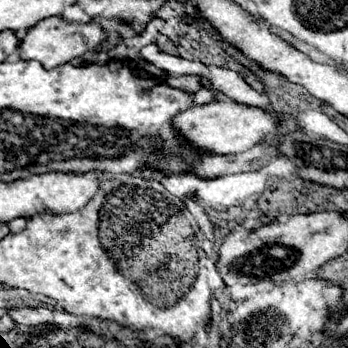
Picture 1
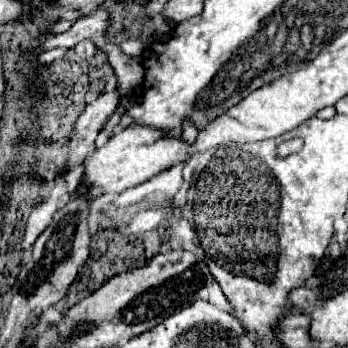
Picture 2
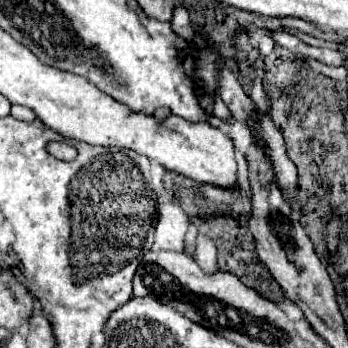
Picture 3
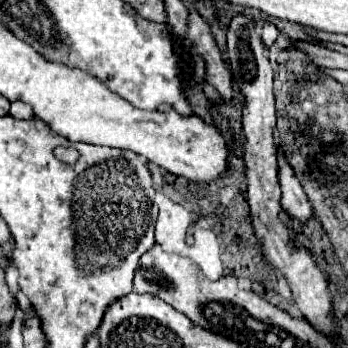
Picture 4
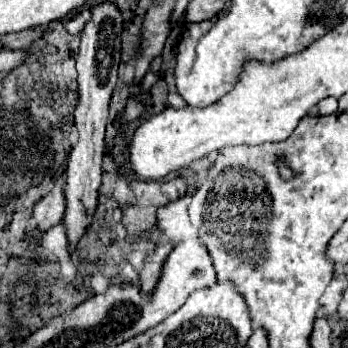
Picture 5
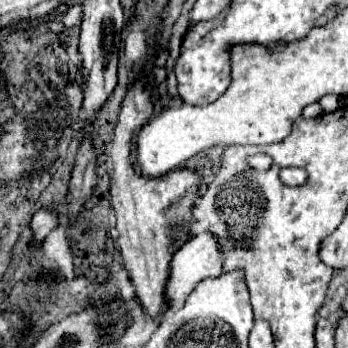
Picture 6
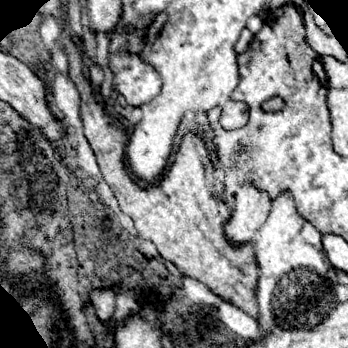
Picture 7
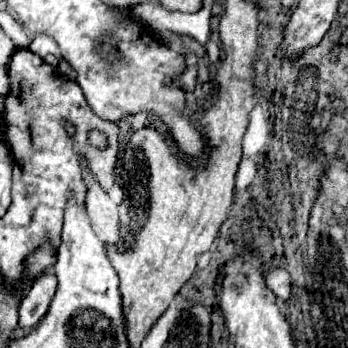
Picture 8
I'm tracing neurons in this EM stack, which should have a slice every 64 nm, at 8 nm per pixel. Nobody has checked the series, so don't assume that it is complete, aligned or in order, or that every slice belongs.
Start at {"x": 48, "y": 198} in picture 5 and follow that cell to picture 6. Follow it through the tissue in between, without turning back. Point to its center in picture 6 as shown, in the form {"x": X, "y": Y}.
{"x": 44, "y": 222}

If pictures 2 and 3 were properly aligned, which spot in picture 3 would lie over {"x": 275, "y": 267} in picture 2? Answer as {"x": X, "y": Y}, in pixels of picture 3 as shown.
{"x": 72, "y": 267}

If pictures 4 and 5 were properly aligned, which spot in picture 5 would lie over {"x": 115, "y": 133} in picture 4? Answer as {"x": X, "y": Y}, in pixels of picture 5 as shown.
{"x": 232, "y": 133}

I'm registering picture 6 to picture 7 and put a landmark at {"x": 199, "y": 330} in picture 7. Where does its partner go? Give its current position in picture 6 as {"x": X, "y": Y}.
{"x": 101, "y": 315}

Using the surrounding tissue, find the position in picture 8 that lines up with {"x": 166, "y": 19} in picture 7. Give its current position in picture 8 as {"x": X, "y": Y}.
{"x": 133, "y": 24}

